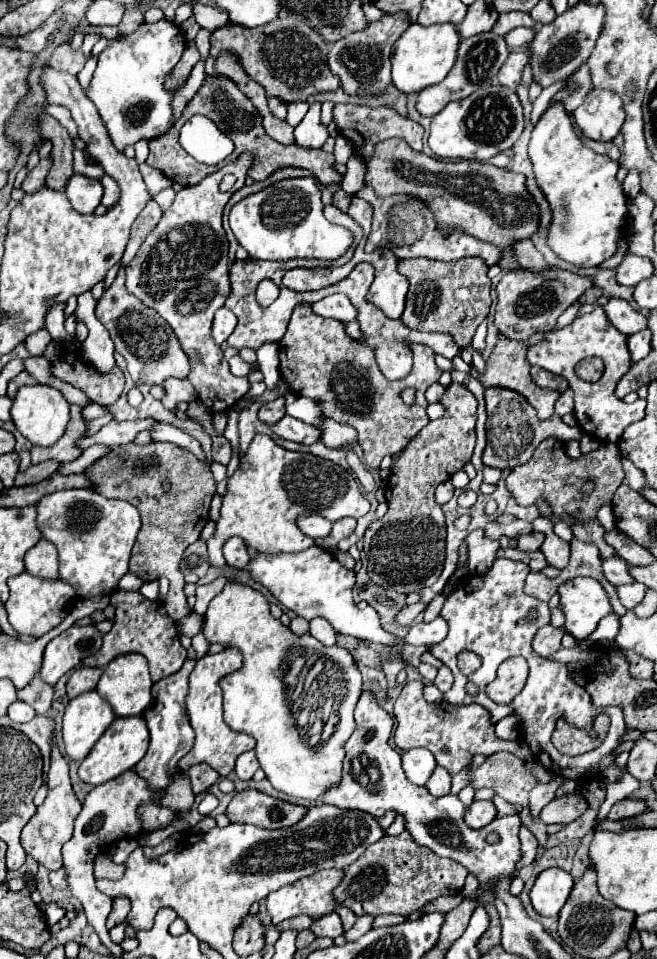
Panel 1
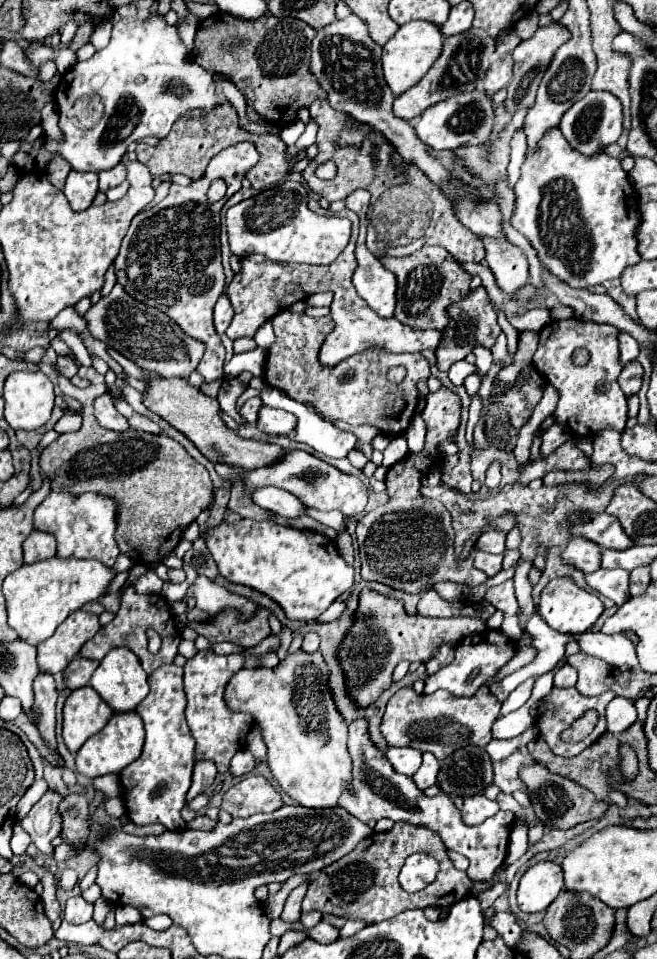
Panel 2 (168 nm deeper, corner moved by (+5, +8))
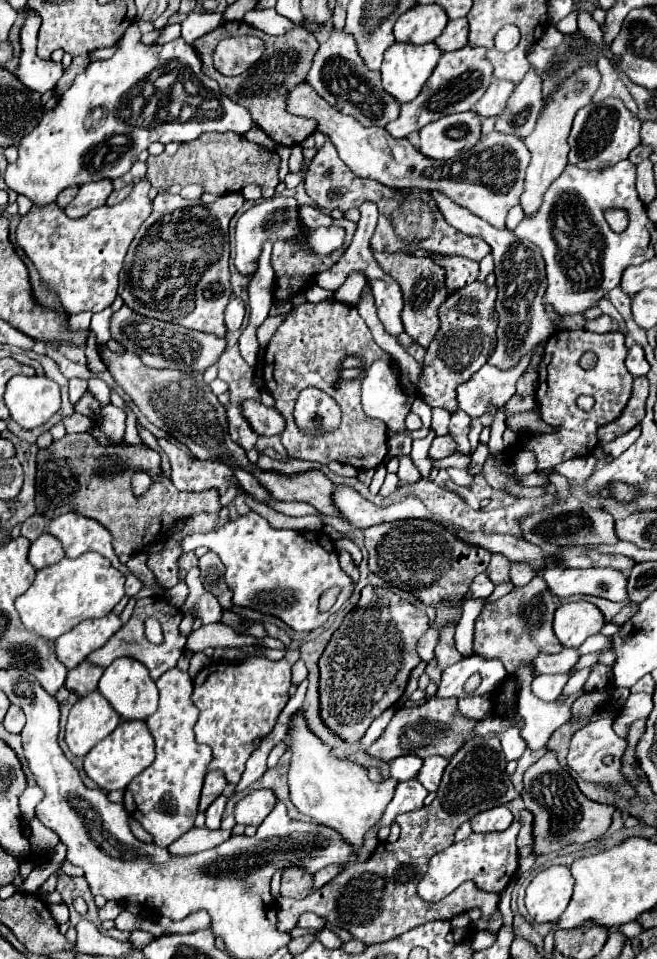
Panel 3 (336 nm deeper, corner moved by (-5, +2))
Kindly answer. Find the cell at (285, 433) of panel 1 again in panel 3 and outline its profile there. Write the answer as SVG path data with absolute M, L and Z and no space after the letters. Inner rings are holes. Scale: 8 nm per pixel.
M247 399L247 401L241 403L241 415L249 421L251 429L257 435L271 437L271 435L281 435L283 433L283 427L285 427L283 417L273 407L265 407L259 401Z

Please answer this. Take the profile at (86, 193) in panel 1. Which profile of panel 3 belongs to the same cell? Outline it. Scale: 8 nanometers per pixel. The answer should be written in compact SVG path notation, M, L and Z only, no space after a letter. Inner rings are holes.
M103 179L99 183L85 183L79 187L79 193L77 197L65 207L65 213L71 217L71 219L77 219L77 217L83 217L87 215L91 209L95 207L101 207L105 205L109 193L113 191L113 183Z

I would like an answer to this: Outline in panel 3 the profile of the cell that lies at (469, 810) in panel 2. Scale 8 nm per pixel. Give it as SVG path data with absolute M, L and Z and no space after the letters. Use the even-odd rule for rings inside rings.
M493 807L487 809L471 819L471 827L475 833L491 833L491 831L505 831L513 821L513 815L507 807Z

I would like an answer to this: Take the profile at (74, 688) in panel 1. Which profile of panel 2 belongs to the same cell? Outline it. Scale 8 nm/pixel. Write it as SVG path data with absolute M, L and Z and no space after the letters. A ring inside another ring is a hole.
M75 657L69 667L63 671L63 679L65 685L69 689L77 689L77 687L85 687L93 675L93 671L97 669L99 661L91 661L91 659L83 659L83 657Z

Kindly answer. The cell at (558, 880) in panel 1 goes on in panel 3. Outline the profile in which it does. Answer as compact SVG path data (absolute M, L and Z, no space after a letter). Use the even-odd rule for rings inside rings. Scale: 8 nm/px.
M553 865L537 873L525 891L525 907L537 923L555 923L573 895L573 879L567 867Z

